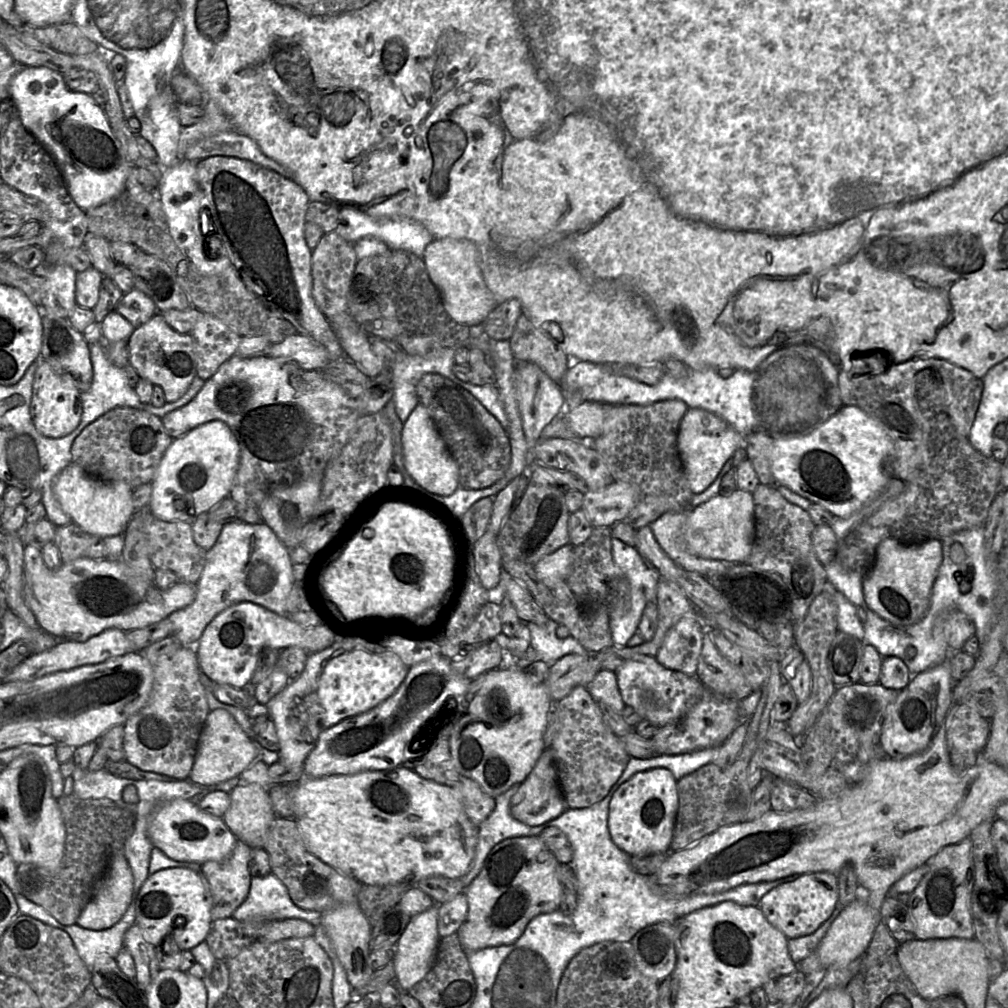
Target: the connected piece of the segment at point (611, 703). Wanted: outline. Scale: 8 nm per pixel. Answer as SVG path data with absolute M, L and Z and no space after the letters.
M601 669L587 686L592 698L599 704L610 708L616 713L621 713L626 707L622 699L616 673Z

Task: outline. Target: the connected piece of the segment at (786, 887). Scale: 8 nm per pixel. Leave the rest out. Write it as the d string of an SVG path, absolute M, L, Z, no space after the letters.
M805 873L796 880L780 885L760 900L758 907L767 921L787 939L807 936L832 915L839 899L836 876L831 873Z

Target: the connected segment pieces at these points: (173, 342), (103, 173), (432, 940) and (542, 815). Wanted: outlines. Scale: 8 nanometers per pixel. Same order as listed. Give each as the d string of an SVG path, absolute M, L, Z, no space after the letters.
M159 313L135 329L128 339L128 347L129 363L141 379L163 389L167 403L182 397L197 375L195 346L191 336L171 328Z
M25 66L11 80L9 98L15 104L23 125L51 154L60 169L68 192L84 211L105 203L126 189L126 180L134 162L140 157L135 138L128 138L127 145L112 131L105 111L90 95L70 90L62 74L50 68Z
M438 905L414 916L395 946L395 978L404 992L420 982L434 964L438 944Z
M551 748L543 751L529 775L520 784L518 792L510 801L510 813L516 820L529 826L537 826L559 817L567 810Z

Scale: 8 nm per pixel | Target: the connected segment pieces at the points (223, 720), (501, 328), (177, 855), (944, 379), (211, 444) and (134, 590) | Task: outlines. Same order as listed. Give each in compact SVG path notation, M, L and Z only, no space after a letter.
M213 710L209 712L200 734L197 754L188 778L200 785L218 784L240 776L256 760L260 760L256 743L242 731L227 711Z
M510 299L497 305L482 323L485 334L494 340L509 340L522 314L518 300Z
M174 799L160 806L150 817L148 836L154 848L160 849L169 858L180 862L222 861L232 852L237 838L229 830L223 818L202 811L195 802L187 799Z
M917 357L899 364L894 363L893 367L886 373L883 373L883 369L880 368L879 365L866 365L866 363L862 362L860 366L856 365L856 369L853 367L851 371L839 371L838 385L843 405L857 407L868 416L878 421L890 438L892 445L890 455L885 464L885 469L889 478L887 485L871 502L861 509L863 510L863 513L865 513L865 519L862 520L842 541L838 540L835 560L840 565L846 570L857 571L864 577L874 565L877 546L885 538L894 538L905 544L919 544L930 539L941 541L943 538L954 533L984 526L989 509L996 496L1000 493L1002 462L993 457L982 455L971 445L968 439L983 392L982 379L977 378L968 370L946 360L933 357Z
M222 421L206 422L184 436L173 439L164 453L152 481L150 509L154 517L163 521L182 521L192 524L201 513L207 513L229 497L238 469L240 448L231 429Z
M24 544L24 592L29 608L41 629L61 641L86 641L107 629L124 632L144 628L168 618L196 598L196 585L178 581L167 589L159 589L154 582L145 579L131 567L119 560L94 560L81 557L69 563L62 563L57 569L49 569L40 548Z

